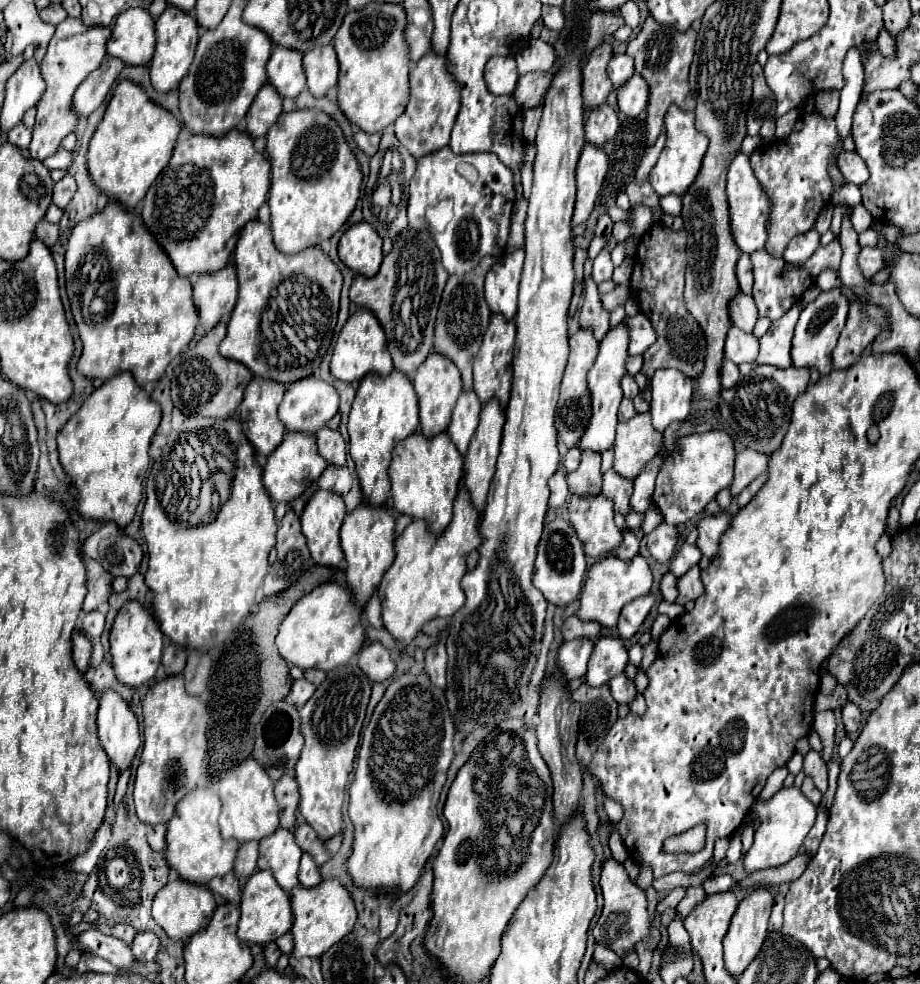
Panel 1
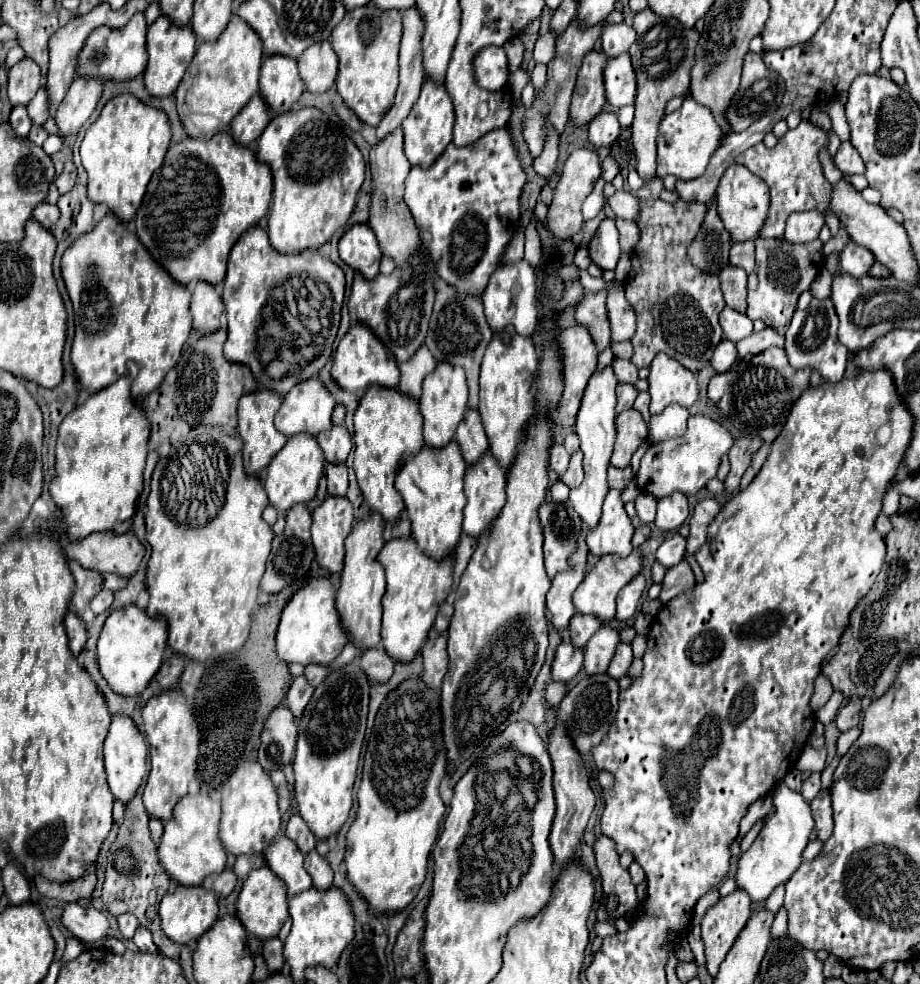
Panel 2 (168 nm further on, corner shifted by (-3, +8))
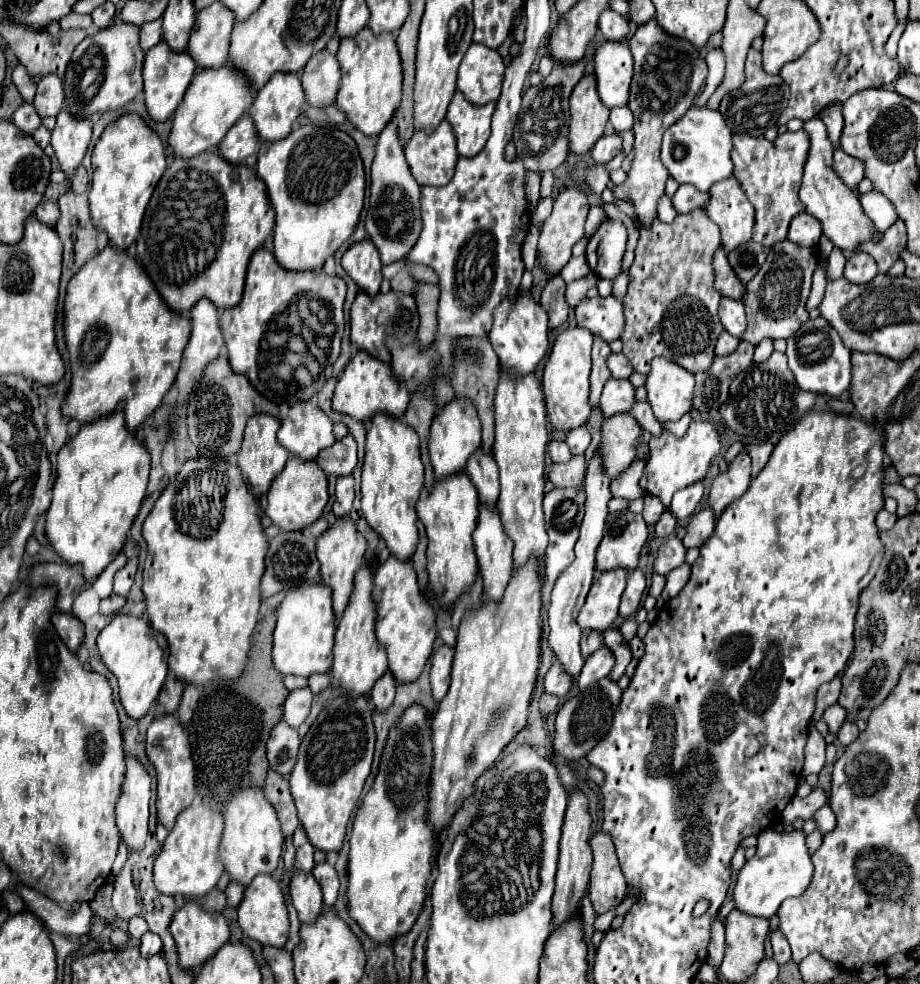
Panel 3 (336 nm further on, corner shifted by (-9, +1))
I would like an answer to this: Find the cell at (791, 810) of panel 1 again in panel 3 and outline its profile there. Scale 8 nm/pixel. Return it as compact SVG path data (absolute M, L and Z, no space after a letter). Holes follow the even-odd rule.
M763 830L759 834L755 856L745 862L745 866L741 868L737 876L737 884L733 890L735 908L751 916L771 918L777 914L783 900L803 894L813 876L811 854L809 854L805 838L807 834L803 830L791 830L791 832Z

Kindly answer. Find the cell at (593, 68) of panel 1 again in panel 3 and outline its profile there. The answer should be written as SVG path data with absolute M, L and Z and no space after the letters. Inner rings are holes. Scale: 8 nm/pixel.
M593 74L583 76L571 94L571 124L569 148L575 154L587 154L599 136L603 136L609 120L609 108L597 96L597 80Z

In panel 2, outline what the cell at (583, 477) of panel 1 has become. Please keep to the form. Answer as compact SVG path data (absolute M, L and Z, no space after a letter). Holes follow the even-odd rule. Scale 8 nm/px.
M577 451L571 455L571 461L569 461L569 467L563 475L559 475L559 481L563 481L565 485L569 487L575 487L583 481L583 465L581 465L581 459L583 459L583 453Z

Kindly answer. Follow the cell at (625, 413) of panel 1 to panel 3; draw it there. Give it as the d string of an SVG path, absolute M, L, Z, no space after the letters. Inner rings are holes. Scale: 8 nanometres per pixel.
M609 378L603 388L599 406L605 414L605 418L611 418L615 414L629 414L629 410L633 408L635 402L637 402L635 400L635 386L629 380Z

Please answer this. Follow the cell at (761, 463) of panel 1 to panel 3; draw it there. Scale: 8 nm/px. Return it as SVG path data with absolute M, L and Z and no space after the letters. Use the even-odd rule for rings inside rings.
M745 448L729 464L727 472L719 474L711 486L709 502L713 512L719 516L731 502L735 502L751 484L751 460Z

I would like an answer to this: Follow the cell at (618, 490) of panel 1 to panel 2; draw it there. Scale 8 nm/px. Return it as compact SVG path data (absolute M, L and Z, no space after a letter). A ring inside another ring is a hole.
M629 465L629 467L623 467L623 469L609 467L609 475L607 475L607 485L609 485L609 489L619 489L619 491L623 491L631 481L633 481L633 469L631 469L631 465Z

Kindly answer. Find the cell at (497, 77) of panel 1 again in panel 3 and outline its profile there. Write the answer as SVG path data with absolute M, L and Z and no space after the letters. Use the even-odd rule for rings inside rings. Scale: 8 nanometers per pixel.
M471 44L459 66L457 90L461 90L465 98L471 100L473 104L485 104L485 102L497 100L501 90L487 92L481 88L481 76L487 76L487 74L503 76L505 74L503 58L493 48L487 48L483 44Z

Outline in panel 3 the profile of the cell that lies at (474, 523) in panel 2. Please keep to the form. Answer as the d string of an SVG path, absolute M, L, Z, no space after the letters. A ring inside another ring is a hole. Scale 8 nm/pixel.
M485 504L479 506L473 542L477 564L483 576L483 588L491 600L499 600L513 566L513 542L509 540L509 536L505 536L505 528L501 524L501 514L497 508L485 508Z

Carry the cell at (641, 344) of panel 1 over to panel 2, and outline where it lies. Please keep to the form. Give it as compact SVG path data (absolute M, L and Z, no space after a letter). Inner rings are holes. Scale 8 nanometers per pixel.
M611 289L607 293L607 317L611 325L613 341L629 341L635 333L635 311L625 299L623 289Z

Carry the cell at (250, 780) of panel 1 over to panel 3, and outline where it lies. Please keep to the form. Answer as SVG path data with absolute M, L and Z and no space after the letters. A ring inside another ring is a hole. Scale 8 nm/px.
M245 788L237 792L227 804L225 830L219 846L221 860L231 880L249 884L257 874L271 874L283 852L283 832L277 820L277 812L269 800L265 800L263 788Z

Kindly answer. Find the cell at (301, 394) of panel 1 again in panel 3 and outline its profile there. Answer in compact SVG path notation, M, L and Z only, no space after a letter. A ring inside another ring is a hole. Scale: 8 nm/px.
M315 400L295 404L281 422L277 440L293 456L313 460L321 448L335 442L333 420L317 406Z

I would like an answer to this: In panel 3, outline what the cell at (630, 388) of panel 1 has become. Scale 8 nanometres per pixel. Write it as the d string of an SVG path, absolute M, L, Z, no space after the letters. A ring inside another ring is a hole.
M613 354L609 356L609 370L611 370L611 376L613 378L629 378L635 370L633 366L629 364L629 360L623 356L623 354Z

